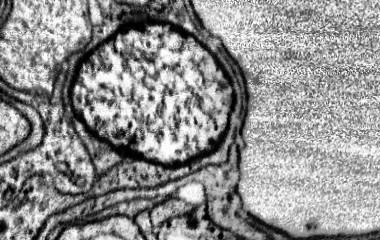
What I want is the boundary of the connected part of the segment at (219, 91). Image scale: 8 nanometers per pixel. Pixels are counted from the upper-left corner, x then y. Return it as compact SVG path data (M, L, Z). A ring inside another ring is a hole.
M164 22L122 28L108 42L90 52L78 66L70 98L76 116L80 116L94 136L112 144L120 154L138 156L164 166L180 166L212 152L226 132L234 102L232 84L218 60L196 38Z

